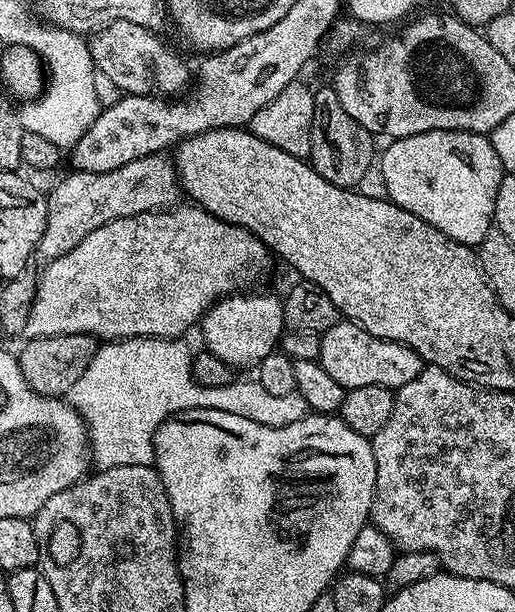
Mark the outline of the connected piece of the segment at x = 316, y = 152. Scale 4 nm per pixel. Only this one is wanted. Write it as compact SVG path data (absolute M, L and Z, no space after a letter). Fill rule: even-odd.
M319 88L313 90L315 100L315 112L313 113L313 127L311 128L311 152L309 158L314 170L336 186L346 188L360 187L360 182L364 180L365 173L369 170L369 165L374 165L375 150L373 154L374 135L359 124L359 120L354 120L343 104L339 104L339 96L332 88Z

